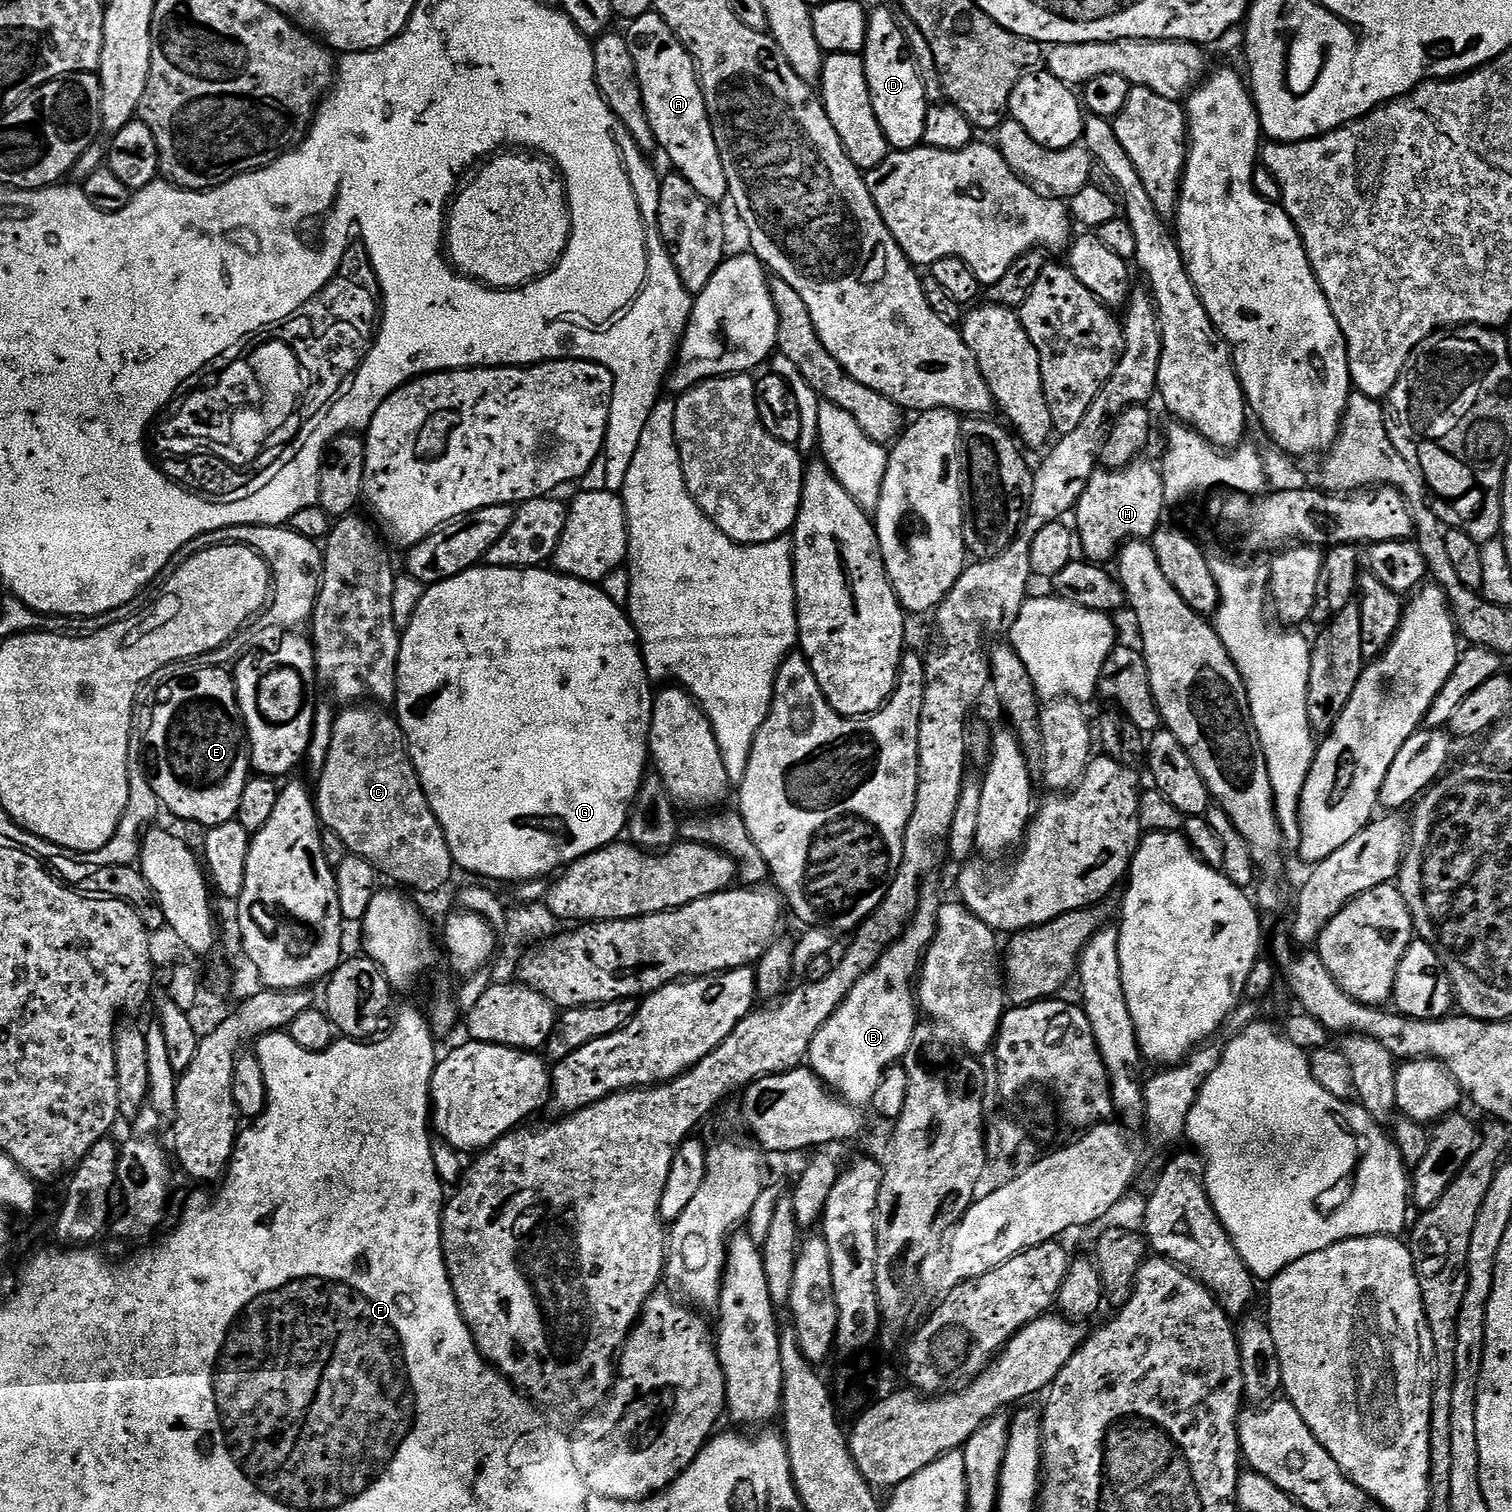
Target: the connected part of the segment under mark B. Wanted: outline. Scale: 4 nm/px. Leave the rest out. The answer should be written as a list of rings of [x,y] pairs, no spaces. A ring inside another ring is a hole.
[[[932,922],[909,924],[902,938],[889,946],[880,961],[850,990],[848,997],[822,1026],[822,1030],[814,1034],[814,1042],[810,1042],[807,1063],[835,1095],[847,1100],[849,1104],[867,1105],[874,1098],[874,1090],[878,1088],[878,1082],[882,1080],[885,1068],[891,1068],[893,1064],[903,1061],[906,1050],[910,1050],[910,1042],[914,1038],[918,1023],[916,1017],[918,1004],[913,999],[914,981],[921,967],[922,954],[927,951],[935,932],[936,925]]]

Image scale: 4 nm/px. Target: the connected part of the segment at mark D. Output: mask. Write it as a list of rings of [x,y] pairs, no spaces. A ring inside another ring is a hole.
[[[876,8],[867,13],[862,55],[874,118],[878,118],[878,126],[882,126],[889,149],[905,152],[923,145],[923,130],[926,128],[930,101],[926,98],[922,78],[918,78],[918,70],[908,52],[908,43],[900,29],[897,13],[893,12],[888,8]]]

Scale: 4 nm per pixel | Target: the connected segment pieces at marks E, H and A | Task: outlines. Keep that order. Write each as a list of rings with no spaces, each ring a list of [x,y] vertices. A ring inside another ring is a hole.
[[[196,668],[193,672],[185,671],[176,680],[161,683],[156,689],[160,701],[153,706],[144,732],[144,756],[148,759],[147,778],[157,801],[178,819],[204,824],[205,829],[234,820],[238,802],[242,802],[242,790],[246,790],[250,778],[250,749],[240,719],[233,673],[224,668]]]
[[[1148,458],[1136,460],[1130,466],[1119,470],[1097,470],[1089,480],[1084,484],[1084,493],[1082,498],[1076,504],[1074,517],[1074,532],[1078,537],[1078,548],[1080,548],[1085,557],[1091,563],[1103,565],[1104,560],[1108,560],[1119,553],[1121,547],[1128,543],[1129,540],[1147,541],[1154,535],[1157,528],[1161,527],[1164,516],[1164,507],[1166,501],[1164,498],[1164,477],[1161,469],[1156,468],[1148,461]]]
[[[656,11],[647,12],[631,21],[627,25],[626,35],[630,54],[634,54],[634,70],[636,81],[640,84],[644,109],[648,115],[650,126],[654,130],[654,138],[659,151],[668,155],[668,160],[673,164],[675,171],[702,198],[713,202],[727,201],[729,199],[728,183],[726,182],[726,170],[722,170],[722,158],[718,154],[718,146],[714,142],[714,134],[710,126],[708,111],[704,105],[704,95],[700,89],[700,77],[696,71],[696,61],[691,52],[684,49],[684,44],[670,30],[670,26],[657,14]]]

